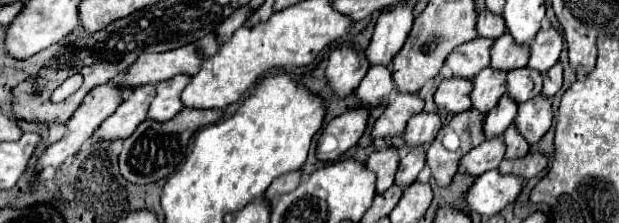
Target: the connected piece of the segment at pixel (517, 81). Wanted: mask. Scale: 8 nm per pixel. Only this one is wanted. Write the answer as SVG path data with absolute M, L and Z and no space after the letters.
M530 67L508 71L508 95L518 103L536 97L542 91L542 75Z

